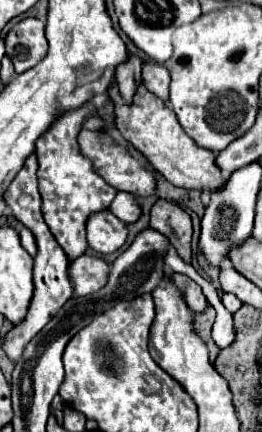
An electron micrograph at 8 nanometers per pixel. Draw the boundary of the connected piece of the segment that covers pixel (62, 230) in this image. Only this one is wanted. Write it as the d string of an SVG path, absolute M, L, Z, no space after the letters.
M84 103L78 109L58 115L56 121L48 127L48 131L36 141L34 149L38 157L38 191L42 195L42 215L54 239L68 255L68 261L78 259L88 249L86 243L88 217L92 213L106 211L118 193L118 189L108 185L94 171L90 159L86 159L80 153L78 133L82 131L82 125L90 115L96 115L96 107L92 103Z

